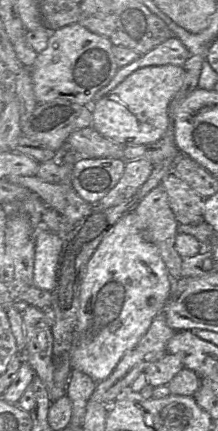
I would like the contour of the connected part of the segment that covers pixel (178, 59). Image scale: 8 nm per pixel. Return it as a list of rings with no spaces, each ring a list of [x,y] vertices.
[[[172,37],[167,39],[149,52],[140,55],[131,63],[119,67],[110,82],[96,92],[93,102],[110,92],[127,76],[139,68],[156,65],[178,65],[183,67],[191,56],[188,49],[178,38]]]

